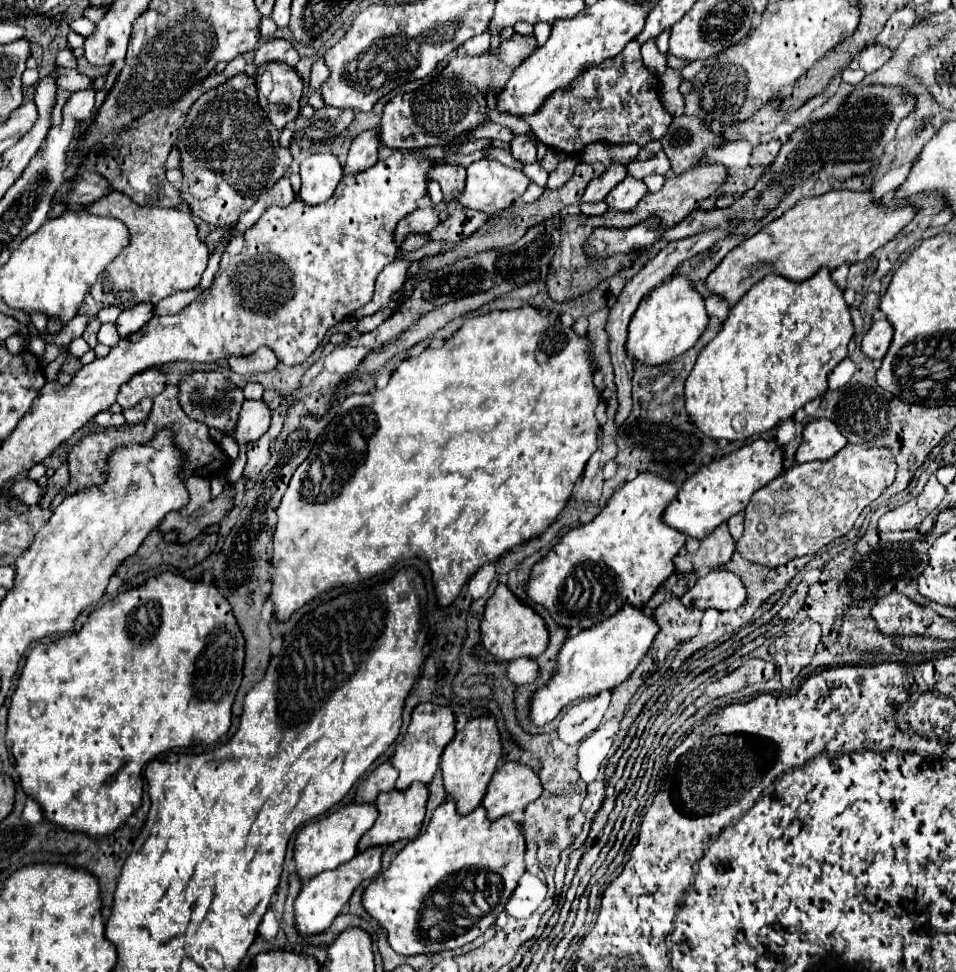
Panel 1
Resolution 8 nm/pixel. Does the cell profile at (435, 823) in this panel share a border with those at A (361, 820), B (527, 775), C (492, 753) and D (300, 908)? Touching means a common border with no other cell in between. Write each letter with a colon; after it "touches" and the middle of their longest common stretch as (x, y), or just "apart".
A: apart
B: touches (487, 815)
C: touches (457, 809)
D: touches (374, 877)

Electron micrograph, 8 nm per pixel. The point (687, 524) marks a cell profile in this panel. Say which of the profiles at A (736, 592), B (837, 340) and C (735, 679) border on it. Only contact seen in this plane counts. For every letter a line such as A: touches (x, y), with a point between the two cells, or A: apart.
A: apart
B: touches (751, 438)
C: apart

